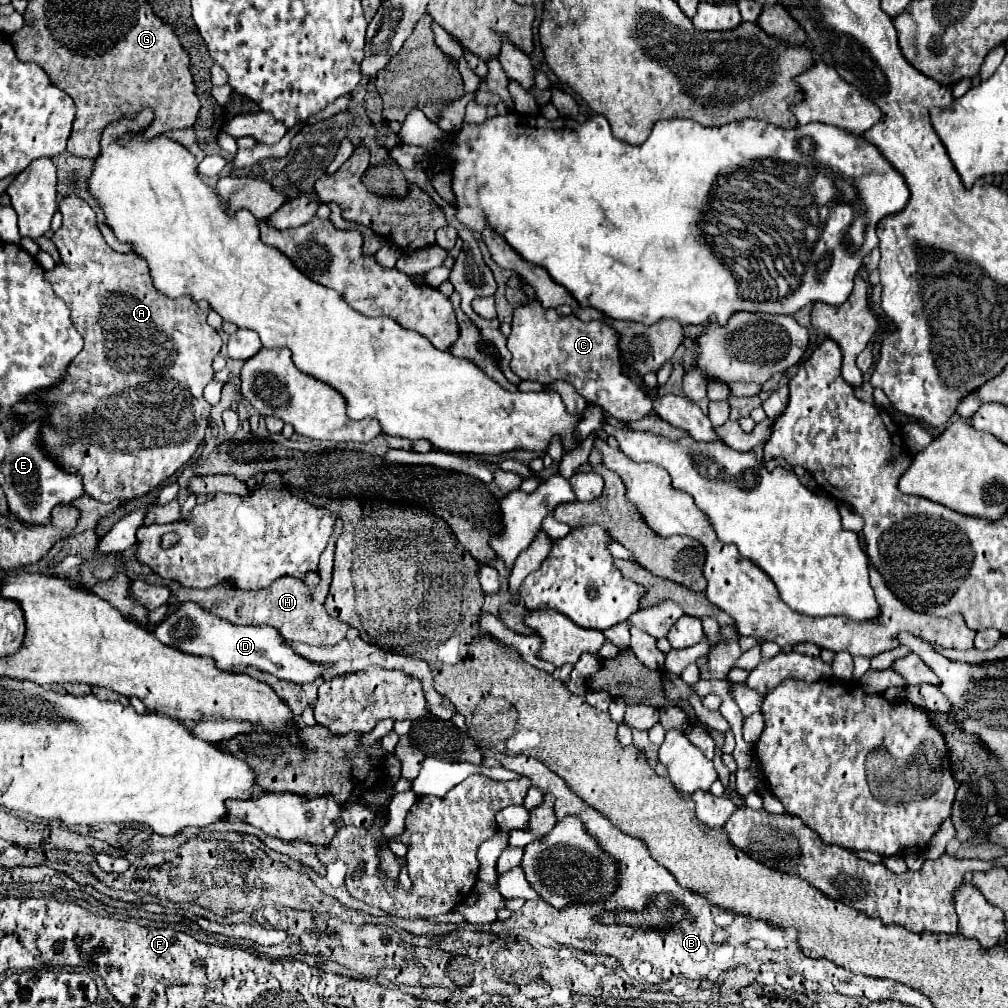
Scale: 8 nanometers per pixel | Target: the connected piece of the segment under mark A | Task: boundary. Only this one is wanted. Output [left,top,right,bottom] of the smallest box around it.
[26,197,222,503]

